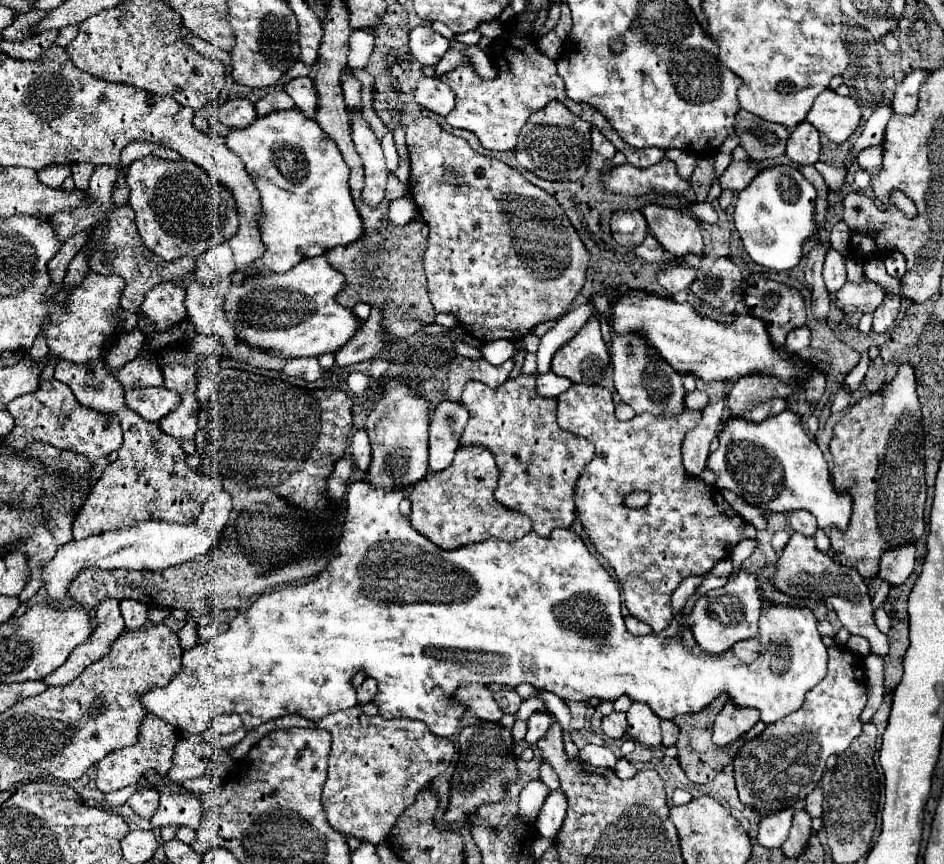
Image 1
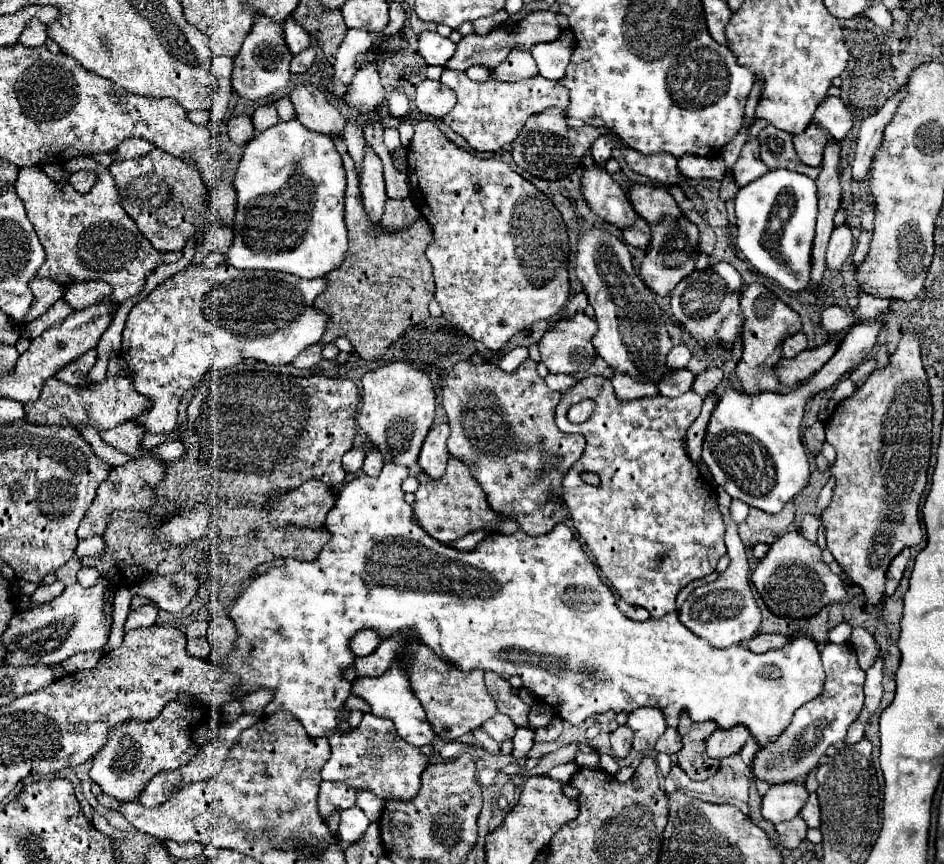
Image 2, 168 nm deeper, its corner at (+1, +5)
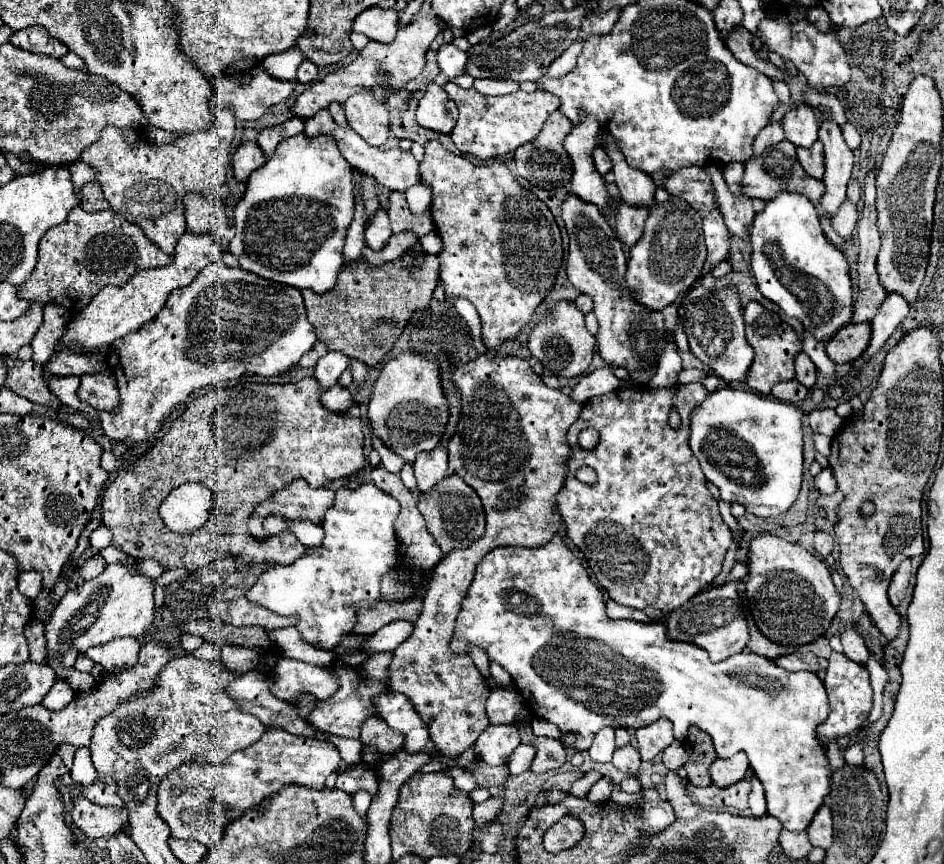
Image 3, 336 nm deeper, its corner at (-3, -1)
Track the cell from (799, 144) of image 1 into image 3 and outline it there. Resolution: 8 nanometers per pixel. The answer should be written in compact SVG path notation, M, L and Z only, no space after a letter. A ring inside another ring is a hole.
M819 140L811 148L797 148L797 158L809 176L813 176L817 180L823 178L823 172L825 172L823 160L825 158L823 158L823 144Z

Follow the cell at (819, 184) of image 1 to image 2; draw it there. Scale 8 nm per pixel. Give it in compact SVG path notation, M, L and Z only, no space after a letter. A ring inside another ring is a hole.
M753 138L743 146L741 156L733 166L735 182L737 182L737 186L745 186L767 172L769 172L767 164L763 164L763 160L759 158L759 142L757 142L757 138Z

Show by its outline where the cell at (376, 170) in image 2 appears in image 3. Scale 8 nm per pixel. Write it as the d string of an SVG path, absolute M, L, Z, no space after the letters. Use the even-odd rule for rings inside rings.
M381 208L381 210L377 210L377 216L371 220L369 228L365 230L365 244L373 250L381 250L387 244L387 240L391 238L391 234L393 232L389 226L389 216Z

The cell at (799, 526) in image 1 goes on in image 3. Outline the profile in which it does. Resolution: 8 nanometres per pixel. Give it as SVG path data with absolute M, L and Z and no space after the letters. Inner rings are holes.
M817 532L815 534L815 542L813 542L817 554L821 558L827 558L833 550L835 550L835 538L831 534L825 534L825 532Z

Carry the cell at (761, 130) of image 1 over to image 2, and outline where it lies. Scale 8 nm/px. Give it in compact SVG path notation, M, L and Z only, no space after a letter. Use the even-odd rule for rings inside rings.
M767 124L761 132L759 132L759 142L761 142L761 160L771 168L787 168L787 170L795 170L801 172L809 178L817 178L821 172L821 166L813 168L813 166L805 166L797 160L795 150L793 150L793 140L789 132L783 132L771 124Z

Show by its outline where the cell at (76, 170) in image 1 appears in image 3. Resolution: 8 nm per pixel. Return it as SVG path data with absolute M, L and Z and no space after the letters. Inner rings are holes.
M89 182L83 186L83 200L81 200L81 208L85 212L99 212L99 210L109 210L109 202L103 198L101 186L97 182Z

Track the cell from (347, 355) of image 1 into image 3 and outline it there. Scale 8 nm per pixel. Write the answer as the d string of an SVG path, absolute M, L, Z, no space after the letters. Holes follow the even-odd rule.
M335 384L333 388L329 388L323 396L321 396L321 404L325 410L333 412L333 414L343 414L345 410L351 408L351 394L349 390L343 390L339 384Z

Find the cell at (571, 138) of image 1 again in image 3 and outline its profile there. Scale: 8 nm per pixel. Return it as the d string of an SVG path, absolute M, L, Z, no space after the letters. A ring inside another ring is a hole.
M557 110L553 112L547 122L543 124L541 132L537 134L537 138L533 142L527 142L523 146L519 146L515 150L515 166L517 166L517 174L527 180L533 186L545 188L545 190L555 190L555 188L563 188L569 184L569 178L573 174L571 170L571 158L569 154L563 150L563 138L569 134L569 130L573 128L573 124Z

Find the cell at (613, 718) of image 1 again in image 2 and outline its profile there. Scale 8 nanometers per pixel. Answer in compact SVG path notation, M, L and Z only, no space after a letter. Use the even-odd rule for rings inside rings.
M623 724L623 726L617 726L617 730L611 732L611 746L613 746L613 756L617 758L625 758L631 750L631 742L633 742L633 730Z

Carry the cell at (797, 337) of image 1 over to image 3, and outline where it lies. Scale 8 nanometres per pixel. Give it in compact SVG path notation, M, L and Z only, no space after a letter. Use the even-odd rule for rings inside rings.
M799 354L799 358L795 358L795 378L799 384L803 384L807 390L811 390L817 382L817 368L815 364L809 360L807 354Z

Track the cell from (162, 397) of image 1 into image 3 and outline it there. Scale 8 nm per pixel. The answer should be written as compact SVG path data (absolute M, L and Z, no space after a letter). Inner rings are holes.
M101 370L97 374L83 374L80 377L79 398L91 404L95 410L115 410L119 404L117 382L111 370Z

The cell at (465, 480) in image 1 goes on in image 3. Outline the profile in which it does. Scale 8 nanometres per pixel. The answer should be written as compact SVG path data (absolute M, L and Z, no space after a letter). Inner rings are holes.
M457 474L443 478L437 486L433 486L433 490L419 494L417 508L419 508L421 516L425 518L429 534L437 540L443 554L449 554L451 550L457 550L457 548L471 546L485 532L483 504L479 500L479 496L475 494L475 490L469 488Z

